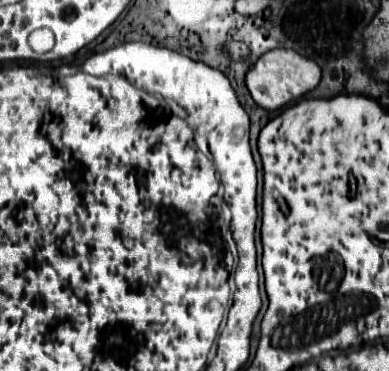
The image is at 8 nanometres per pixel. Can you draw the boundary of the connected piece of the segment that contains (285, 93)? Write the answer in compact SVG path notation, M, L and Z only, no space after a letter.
M269 50L245 74L245 86L251 98L265 110L277 110L301 98L303 94L311 92L319 84L319 80L321 68L313 60L297 54L295 50Z

